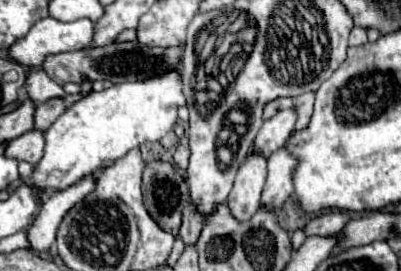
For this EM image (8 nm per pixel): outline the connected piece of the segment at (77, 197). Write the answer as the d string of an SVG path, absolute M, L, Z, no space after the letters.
M88 175L66 189L50 193L42 201L42 207L38 209L32 225L26 229L26 237L28 237L32 251L36 251L36 253L50 251L50 247L56 241L56 231L58 231L62 217L76 203L80 203L86 195L90 195L94 189L96 189L96 179L92 175Z

